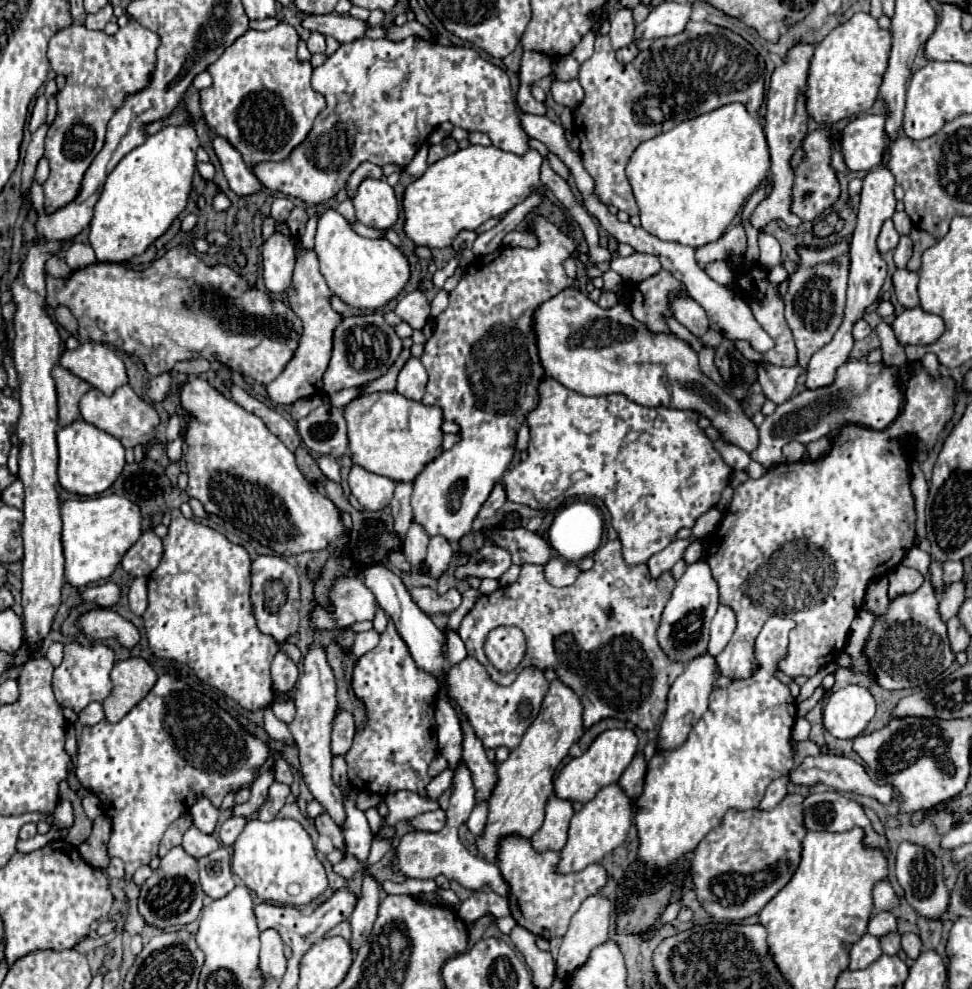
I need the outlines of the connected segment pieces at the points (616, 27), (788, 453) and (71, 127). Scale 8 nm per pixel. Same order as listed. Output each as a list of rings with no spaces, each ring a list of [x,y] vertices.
[[[621,9],[615,13],[615,17],[611,19],[611,45],[613,49],[621,49],[633,43],[633,31],[635,31],[635,23],[633,23],[633,15],[629,9]]]
[[[791,441],[783,447],[783,461],[801,461],[805,445],[799,441]]]
[[[129,19],[115,35],[89,31],[83,25],[69,25],[49,41],[47,57],[51,69],[67,79],[65,89],[57,93],[57,117],[45,137],[45,159],[51,165],[51,173],[43,191],[47,191],[45,209],[49,213],[77,197],[83,173],[103,147],[107,121],[123,105],[127,95],[141,91],[149,83],[157,47],[159,35],[145,29],[135,19]]]

